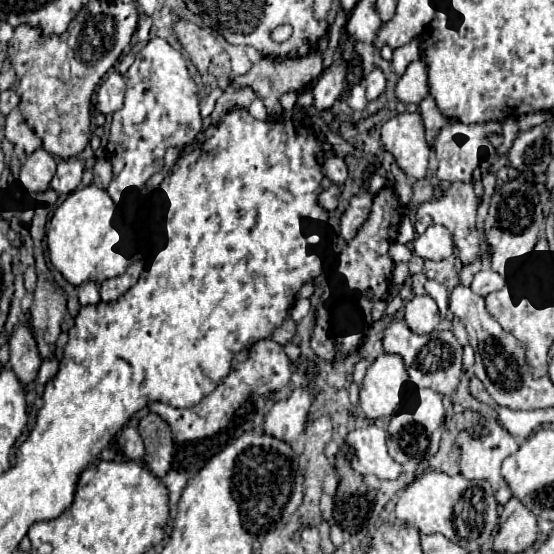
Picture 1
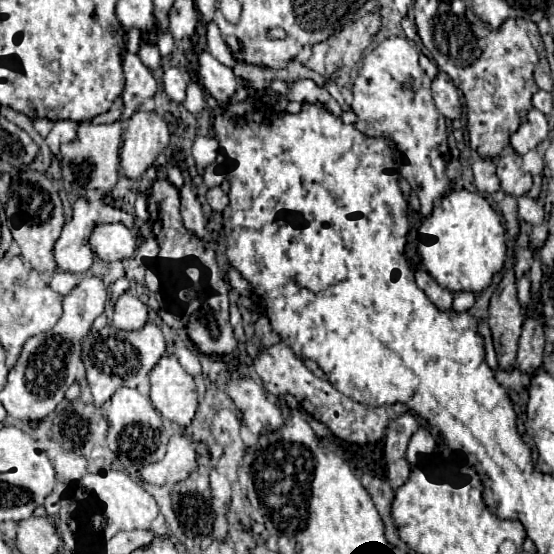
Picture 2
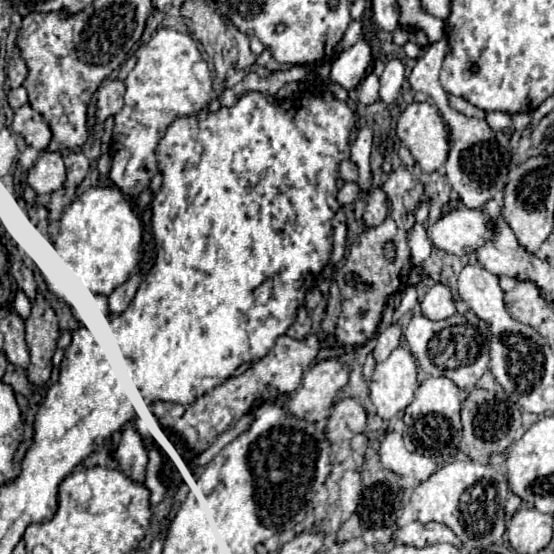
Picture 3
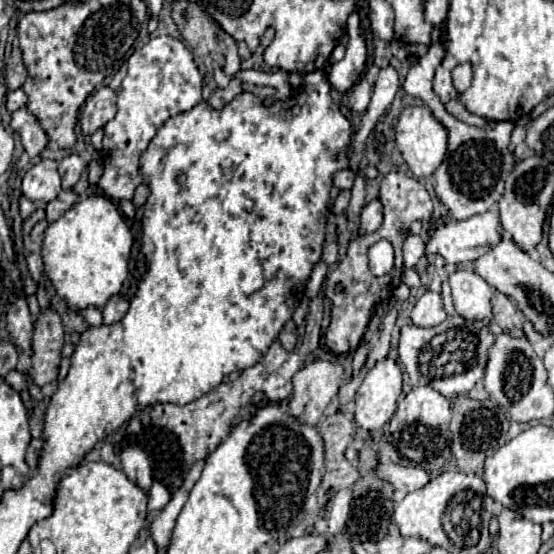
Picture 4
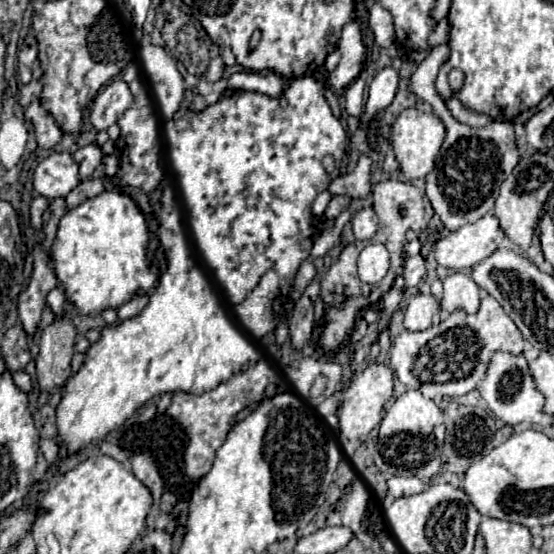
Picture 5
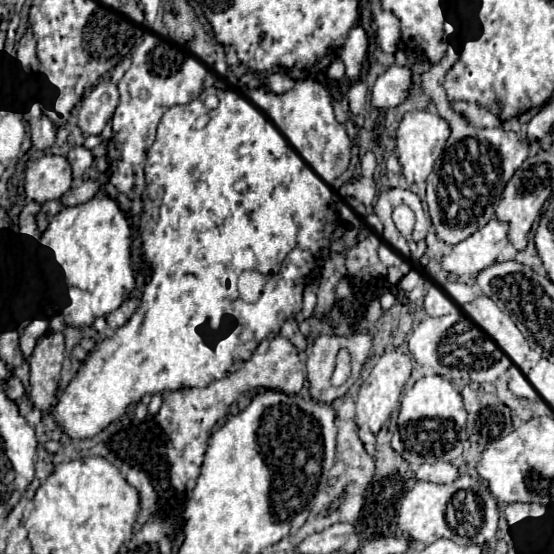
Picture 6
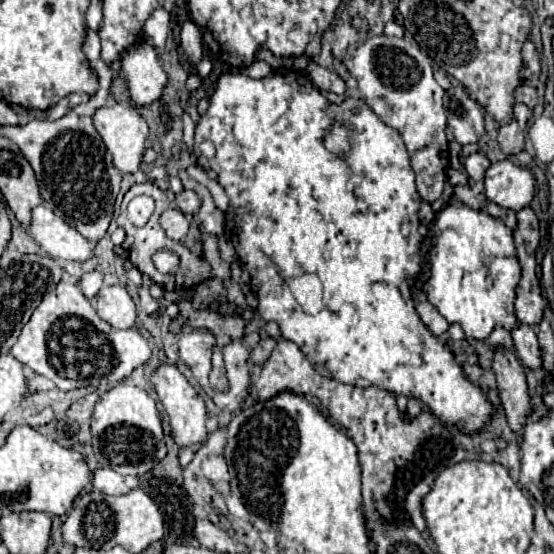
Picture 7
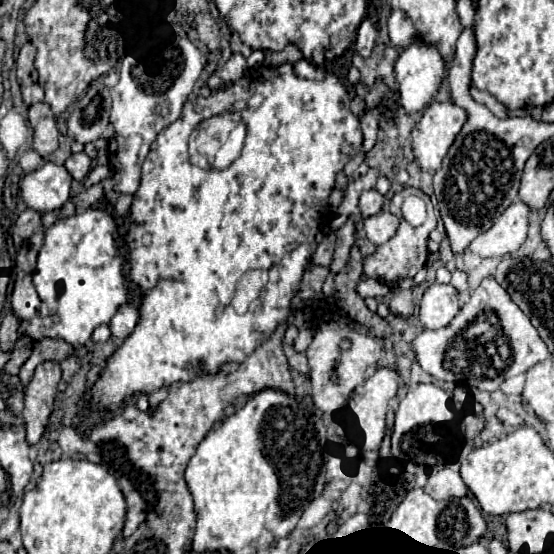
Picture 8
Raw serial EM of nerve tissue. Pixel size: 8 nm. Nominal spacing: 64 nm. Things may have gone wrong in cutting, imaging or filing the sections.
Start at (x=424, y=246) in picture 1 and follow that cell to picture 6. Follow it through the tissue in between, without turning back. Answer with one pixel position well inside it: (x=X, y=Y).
(x=480, y=251)

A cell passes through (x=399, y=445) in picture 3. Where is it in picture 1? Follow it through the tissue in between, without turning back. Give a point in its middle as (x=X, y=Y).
(x=368, y=457)

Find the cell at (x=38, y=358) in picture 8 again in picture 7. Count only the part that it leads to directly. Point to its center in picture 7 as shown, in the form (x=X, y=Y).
(x=501, y=336)

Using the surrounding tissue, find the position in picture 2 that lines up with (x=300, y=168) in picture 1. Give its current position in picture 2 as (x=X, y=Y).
(x=253, y=168)

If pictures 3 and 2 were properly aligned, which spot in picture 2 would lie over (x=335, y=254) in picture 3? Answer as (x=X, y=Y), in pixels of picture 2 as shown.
(x=229, y=262)

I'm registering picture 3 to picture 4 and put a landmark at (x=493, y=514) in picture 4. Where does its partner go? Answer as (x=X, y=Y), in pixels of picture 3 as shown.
(x=506, y=504)

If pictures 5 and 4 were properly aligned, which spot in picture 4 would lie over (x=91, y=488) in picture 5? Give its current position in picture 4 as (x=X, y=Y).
(x=84, y=492)

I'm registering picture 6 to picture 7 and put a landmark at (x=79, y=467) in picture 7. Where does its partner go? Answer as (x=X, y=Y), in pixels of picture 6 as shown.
(x=481, y=458)

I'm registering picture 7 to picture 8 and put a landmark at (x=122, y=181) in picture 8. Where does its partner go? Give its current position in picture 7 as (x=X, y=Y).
(x=431, y=181)

